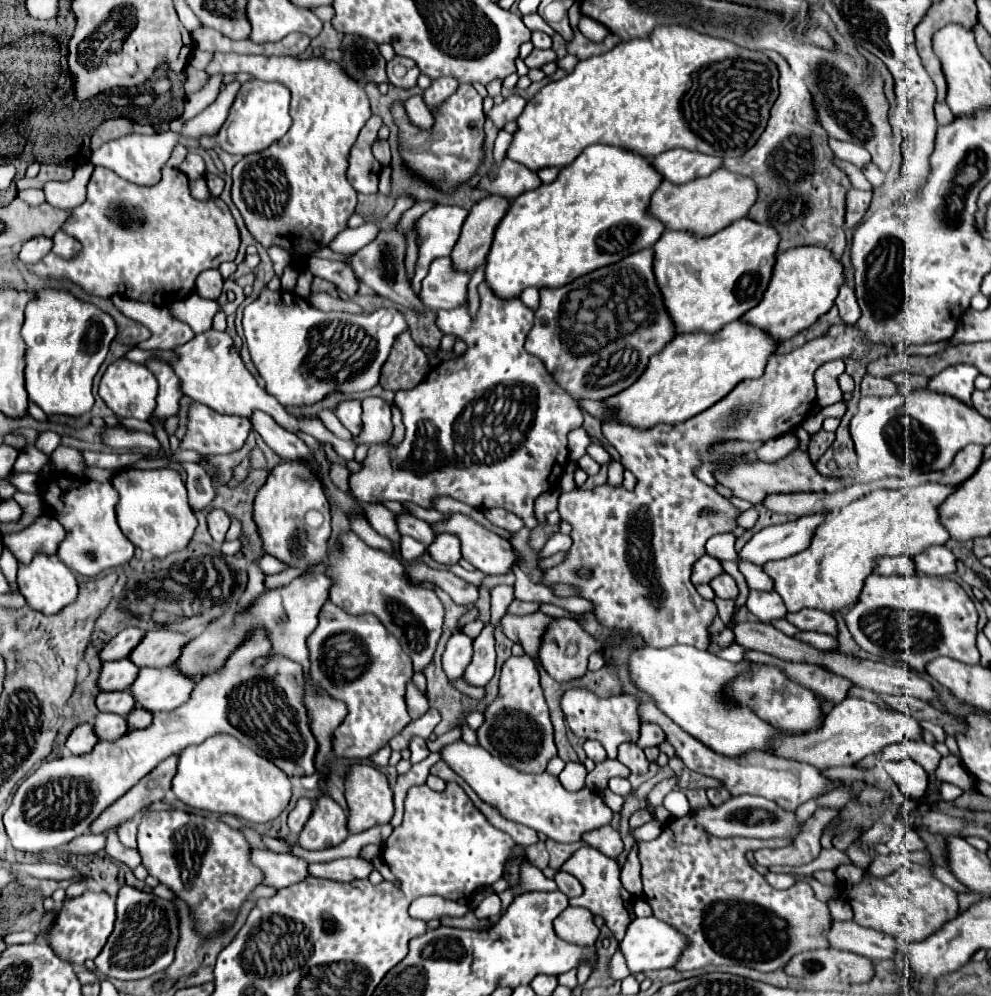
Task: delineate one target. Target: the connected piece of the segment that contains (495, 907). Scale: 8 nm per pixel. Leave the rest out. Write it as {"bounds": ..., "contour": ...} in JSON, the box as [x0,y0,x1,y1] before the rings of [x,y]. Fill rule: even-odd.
{"bounds":[475,893,501,919],"contour":[[[497,893],[485,897],[485,899],[479,903],[479,907],[475,909],[475,915],[477,915],[479,919],[491,919],[491,917],[495,917],[495,915],[499,915],[499,913],[501,913],[501,899],[497,897]]]}

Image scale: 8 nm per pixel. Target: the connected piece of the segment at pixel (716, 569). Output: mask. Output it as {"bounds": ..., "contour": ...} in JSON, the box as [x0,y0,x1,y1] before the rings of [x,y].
{"bounds":[691,555,723,585],"contour":[[[705,555],[701,557],[695,565],[693,565],[693,575],[691,575],[691,581],[693,585],[703,585],[703,583],[709,583],[711,577],[717,577],[723,573],[723,567],[721,563],[711,557],[711,555]]]}

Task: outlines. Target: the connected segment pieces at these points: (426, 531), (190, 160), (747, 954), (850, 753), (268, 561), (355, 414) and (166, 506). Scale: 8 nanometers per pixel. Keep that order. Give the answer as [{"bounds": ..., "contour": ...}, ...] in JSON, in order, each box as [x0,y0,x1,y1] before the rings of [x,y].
[{"bounds":[395,513,435,547],"contour":[[[395,513],[395,523],[397,523],[397,529],[401,535],[411,535],[417,541],[421,541],[425,547],[429,547],[429,543],[435,537],[427,521],[421,521],[409,513]]]},{"bounds":[179,153,205,181],"contour":[[[189,153],[189,155],[185,157],[185,161],[181,163],[179,169],[181,169],[191,181],[205,177],[205,163],[203,163],[203,159],[201,159],[197,153]]]},{"bounds":[639,811,831,971],"contour":[[[693,811],[685,817],[675,817],[663,825],[661,835],[653,841],[639,841],[639,861],[643,893],[653,909],[653,917],[673,925],[677,931],[689,937],[689,949],[681,953],[675,969],[689,971],[705,965],[745,965],[757,971],[777,971],[789,963],[789,959],[801,951],[829,947],[821,933],[829,927],[831,915],[823,901],[819,901],[811,885],[799,881],[787,891],[773,889],[763,875],[759,875],[749,863],[745,853],[759,849],[765,841],[745,837],[709,837],[693,825]]]},{"bounds":[777,697,923,769],"contour":[[[847,697],[833,707],[833,711],[823,719],[823,725],[813,733],[805,733],[799,737],[779,737],[777,739],[777,755],[793,761],[805,761],[819,769],[839,767],[839,765],[855,765],[867,755],[881,751],[885,745],[901,743],[901,741],[921,741],[923,729],[919,721],[911,715],[905,715],[897,709],[885,709],[877,703]]]},{"bounds":[261,555,287,575],"contour":[[[263,555],[261,557],[261,571],[271,575],[271,573],[279,573],[279,571],[285,571],[287,567],[283,567],[275,557],[269,557],[269,555]]]},{"bounds":[335,399,363,435],"contour":[[[359,399],[341,401],[335,409],[335,415],[353,435],[357,435],[361,431],[363,423],[361,423],[361,401]]]},{"bounds":[111,469,197,557],"contour":[[[127,469],[111,479],[119,493],[117,523],[123,535],[141,551],[149,551],[153,557],[167,557],[173,551],[181,551],[189,545],[197,519],[187,503],[185,483],[175,469]]]}]

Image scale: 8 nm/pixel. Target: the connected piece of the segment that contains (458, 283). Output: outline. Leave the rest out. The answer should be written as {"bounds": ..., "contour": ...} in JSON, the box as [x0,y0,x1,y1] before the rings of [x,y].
{"bounds":[417,257,471,309],"contour":[[[441,257],[431,263],[427,277],[421,283],[421,293],[417,295],[427,309],[453,309],[465,303],[467,283],[471,275],[453,271],[451,259]]]}

